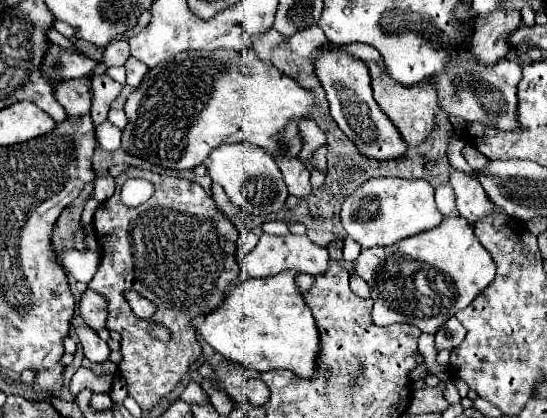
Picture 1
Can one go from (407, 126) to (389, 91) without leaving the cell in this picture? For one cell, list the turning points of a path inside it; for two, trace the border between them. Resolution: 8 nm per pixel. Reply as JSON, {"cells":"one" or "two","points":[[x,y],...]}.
{"cells":"one","points":[[408,105]]}

